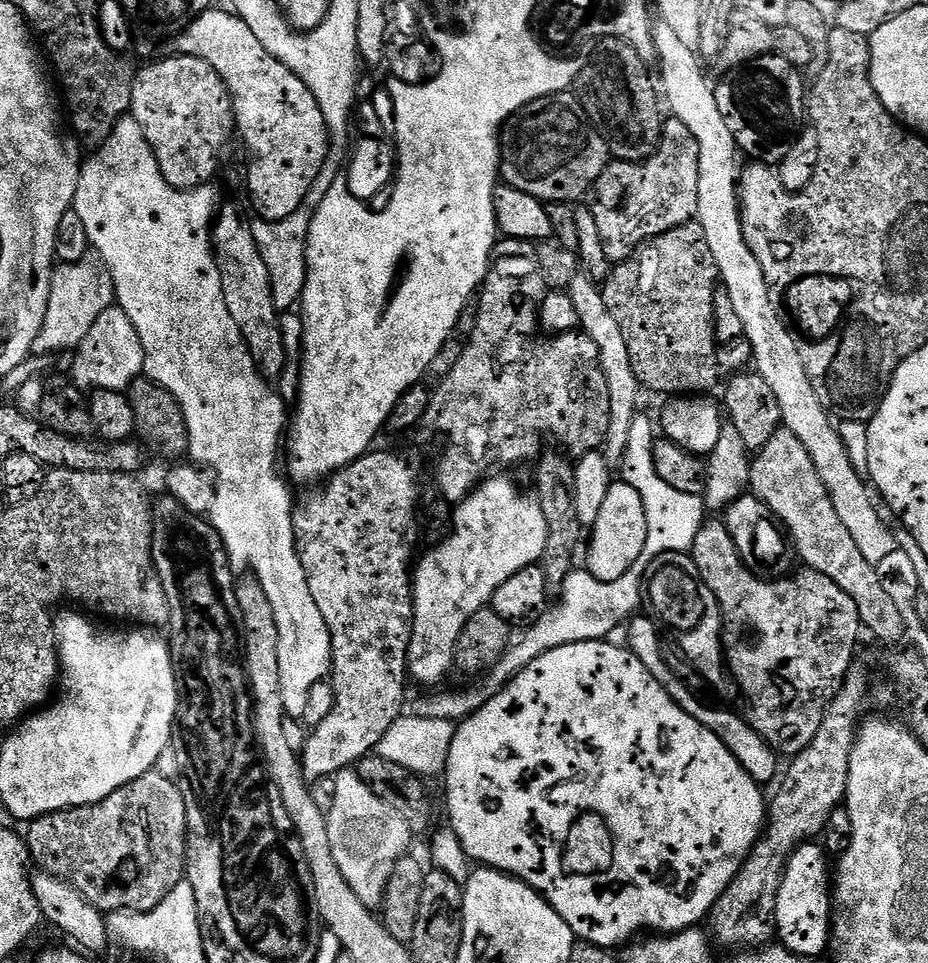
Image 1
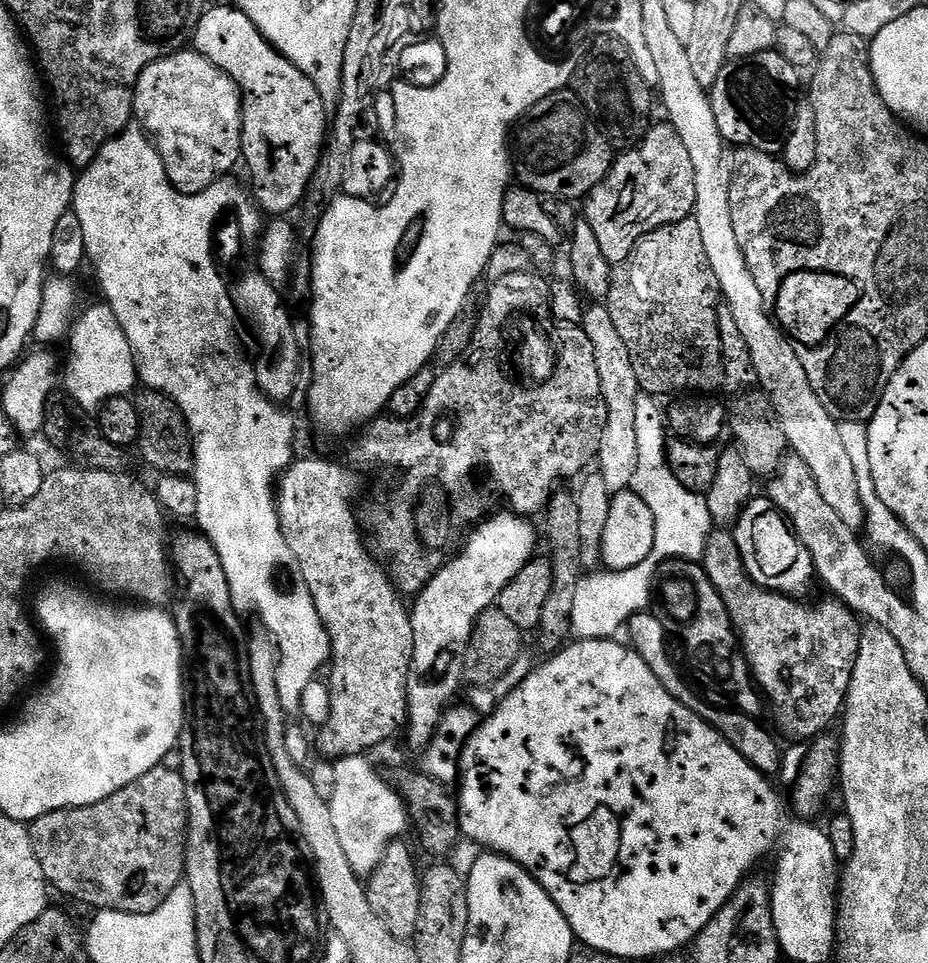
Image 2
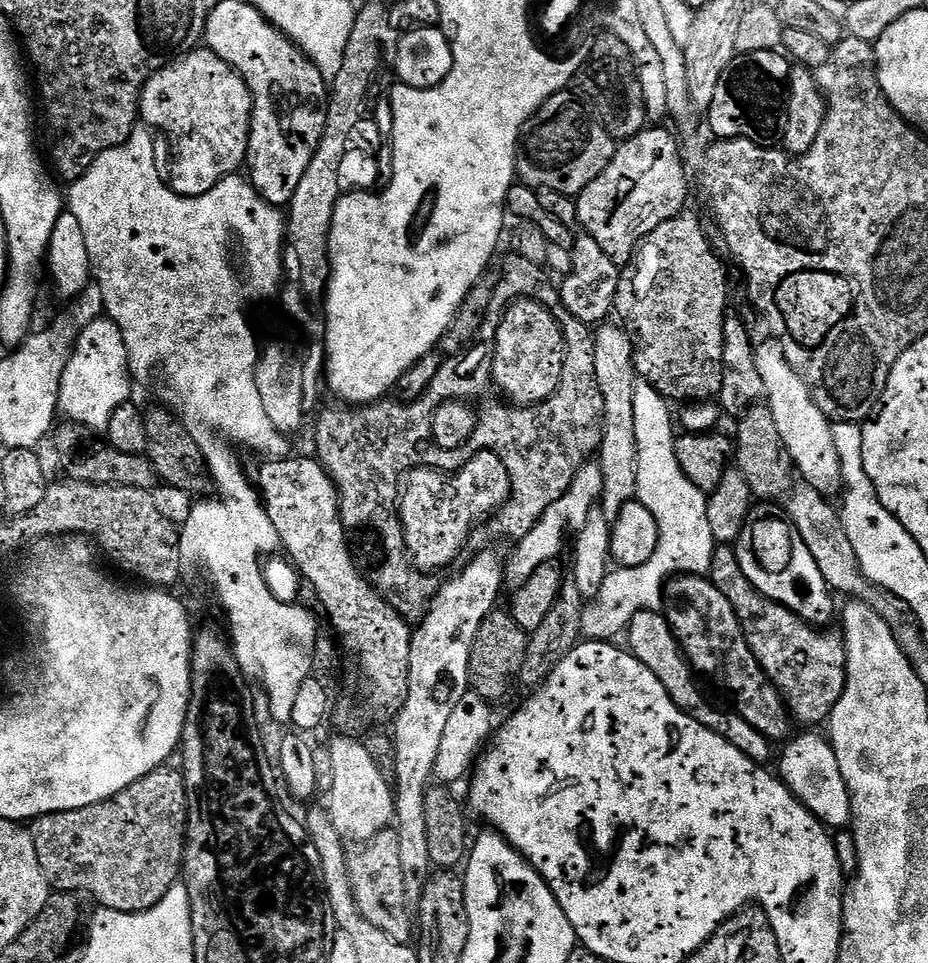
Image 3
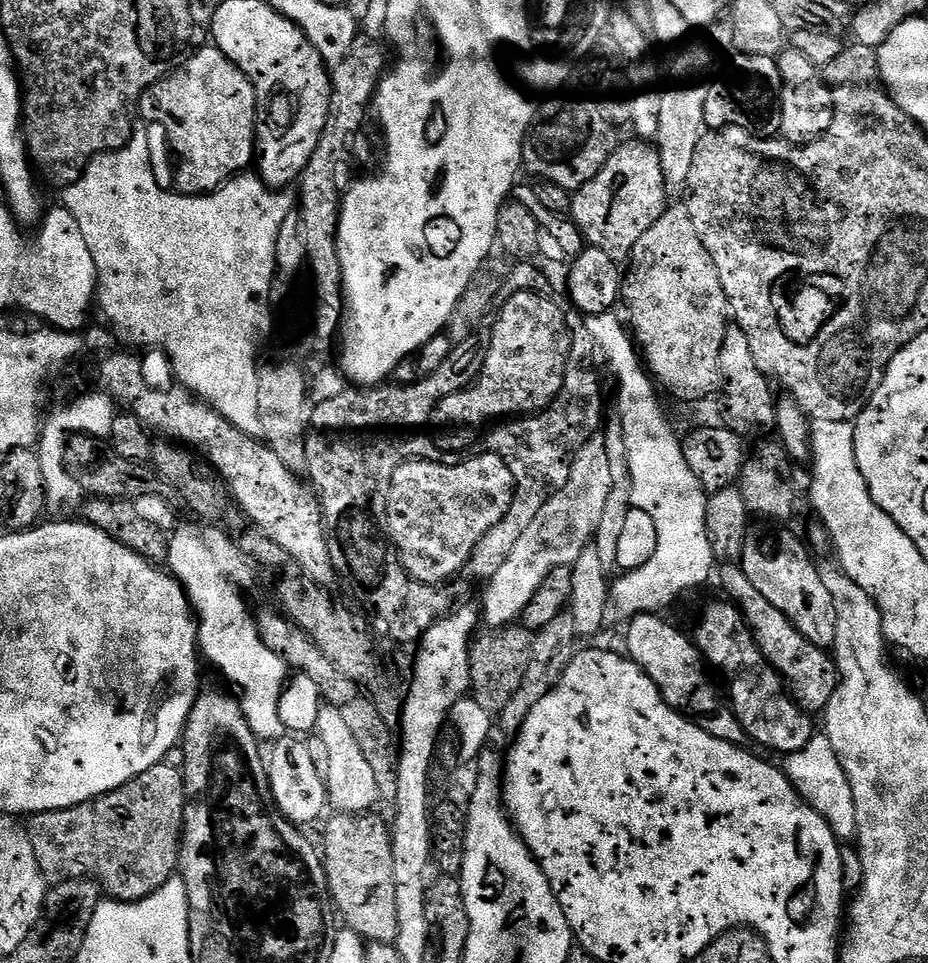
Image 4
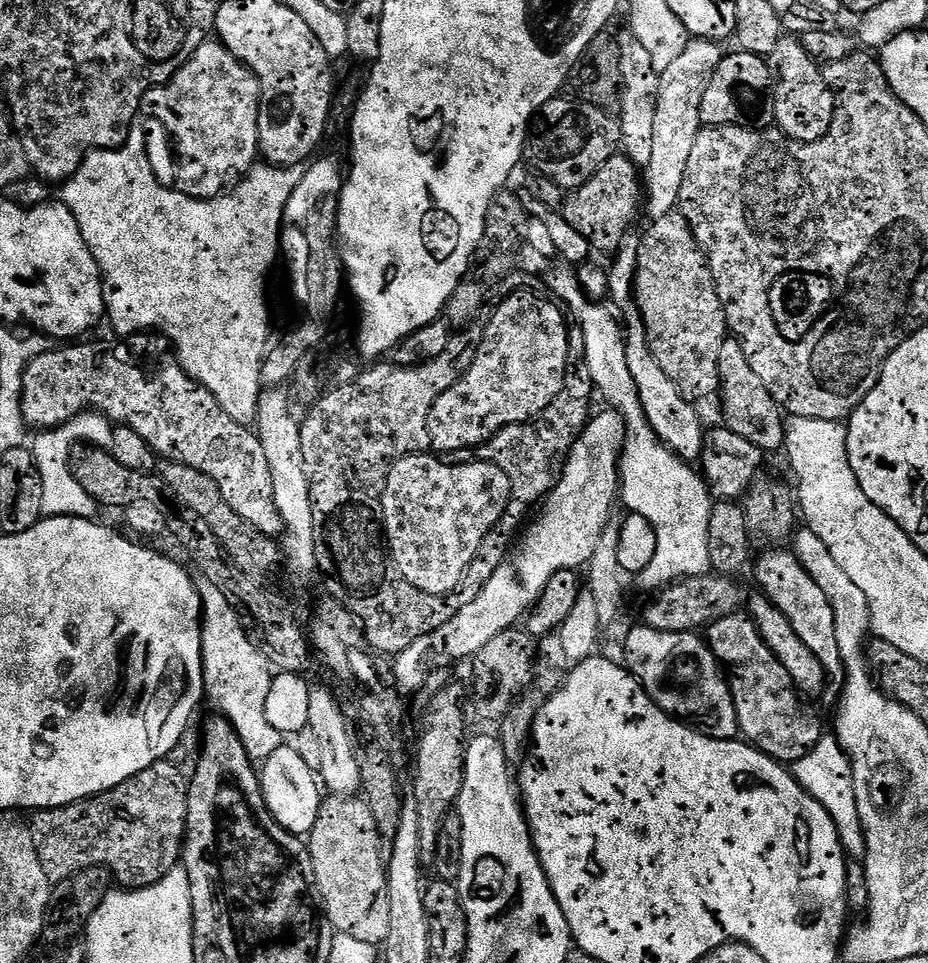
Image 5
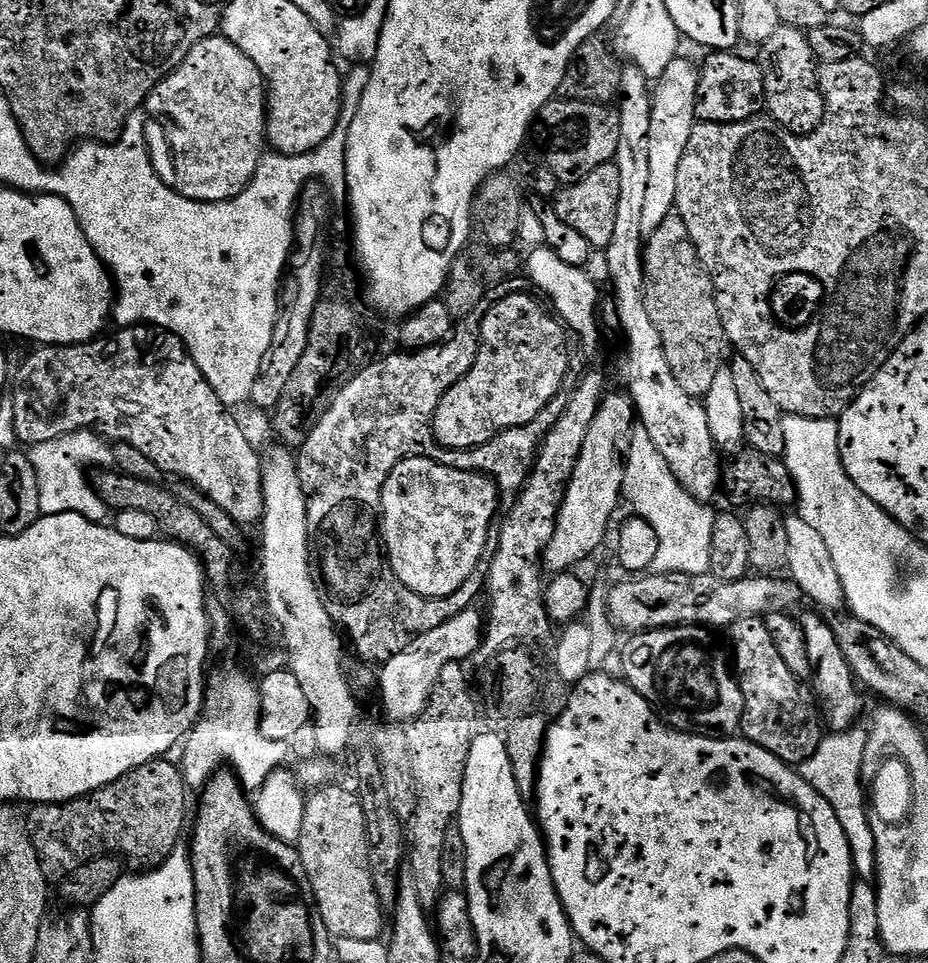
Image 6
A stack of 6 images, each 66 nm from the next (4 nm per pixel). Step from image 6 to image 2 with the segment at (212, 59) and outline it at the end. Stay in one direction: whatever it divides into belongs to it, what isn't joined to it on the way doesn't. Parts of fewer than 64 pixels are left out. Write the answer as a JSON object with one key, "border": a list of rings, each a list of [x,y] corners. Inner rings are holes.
{"border":[[[181,50],[172,56],[167,56],[158,62],[154,62],[150,66],[146,66],[146,70],[142,70],[142,74],[136,83],[132,111],[134,113],[135,123],[148,133],[152,143],[156,145],[156,153],[162,158],[162,166],[166,170],[168,181],[172,183],[176,191],[182,194],[193,196],[202,190],[206,190],[214,182],[225,179],[225,177],[231,173],[228,171],[230,171],[236,163],[241,163],[242,149],[244,147],[244,101],[240,95],[240,88],[221,68],[214,66],[214,62],[207,60],[200,52],[195,50]]]}

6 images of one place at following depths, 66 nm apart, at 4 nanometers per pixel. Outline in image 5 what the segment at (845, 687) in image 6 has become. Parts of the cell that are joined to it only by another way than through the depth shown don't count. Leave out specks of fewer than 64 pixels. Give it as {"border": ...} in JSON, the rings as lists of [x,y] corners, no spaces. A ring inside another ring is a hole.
{"border":[[[776,546],[771,550],[764,550],[768,552],[762,553],[760,557],[755,557],[754,568],[756,564],[759,591],[778,610],[782,610],[782,614],[792,624],[794,634],[798,634],[798,638],[802,638],[802,643],[812,651],[814,658],[822,662],[829,681],[843,681],[844,663],[842,653],[838,650],[838,630],[834,630],[834,610],[830,610],[830,602],[826,594],[822,594],[818,582],[814,582],[814,578],[810,578],[810,574],[806,574],[806,570],[800,565],[795,551],[783,552],[784,550],[783,547]]]}

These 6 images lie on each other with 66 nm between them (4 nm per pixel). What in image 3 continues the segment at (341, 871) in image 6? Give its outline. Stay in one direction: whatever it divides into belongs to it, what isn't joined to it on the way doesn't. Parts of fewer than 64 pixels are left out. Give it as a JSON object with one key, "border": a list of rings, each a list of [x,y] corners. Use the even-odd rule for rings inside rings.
{"border":[[[395,827],[383,828],[373,840],[361,843],[356,853],[347,857],[348,881],[352,897],[366,922],[390,934],[394,942],[408,944],[414,934],[414,916],[408,913],[410,901],[406,898],[406,882],[402,878],[402,862],[398,855],[398,834]]]}

